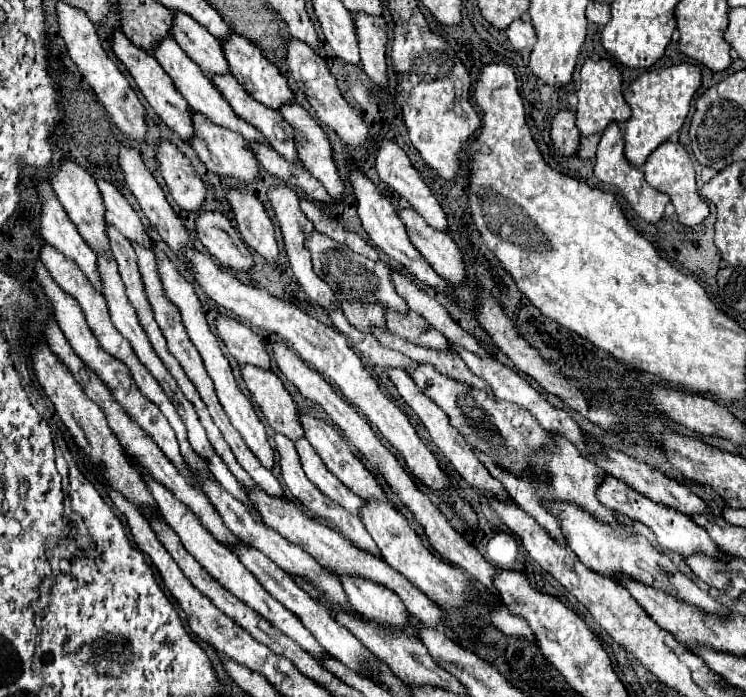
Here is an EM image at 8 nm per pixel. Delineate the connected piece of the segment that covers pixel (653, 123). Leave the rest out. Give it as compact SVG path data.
M681 63L663 69L649 69L645 77L637 77L625 91L625 101L631 107L631 119L625 125L625 157L631 165L641 167L655 147L665 143L673 133L677 133L689 113L691 99L701 85L699 67Z

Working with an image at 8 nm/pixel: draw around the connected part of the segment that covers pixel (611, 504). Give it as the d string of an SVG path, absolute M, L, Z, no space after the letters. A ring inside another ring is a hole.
M609 473L605 475L603 483L597 489L597 499L611 509L617 515L625 515L633 521L641 521L643 525L647 525L655 535L657 541L663 549L667 551L675 551L681 557L689 557L693 553L705 553L709 557L723 557L717 549L717 545L711 541L711 537L707 535L707 531L699 525L695 525L689 517L683 517L683 513L675 513L675 509L665 509L663 505L655 505L655 501L649 501L647 497L641 497L641 493L637 493L635 489L631 489L629 485L625 485L623 481L617 481L615 477L611 477Z

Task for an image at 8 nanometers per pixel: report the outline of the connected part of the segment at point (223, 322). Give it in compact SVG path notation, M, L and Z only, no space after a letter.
M221 315L215 319L215 327L217 327L217 337L227 347L227 351L235 357L237 363L241 365L251 363L261 369L269 369L271 359L267 355L265 343L247 325L239 323L233 317Z

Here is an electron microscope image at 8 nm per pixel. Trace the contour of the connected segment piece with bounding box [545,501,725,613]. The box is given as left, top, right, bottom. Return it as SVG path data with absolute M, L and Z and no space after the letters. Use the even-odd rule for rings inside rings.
M551 501L545 503L545 509L559 521L561 525L561 533L567 541L567 545L575 551L575 555L579 557L579 561L583 561L583 565L587 565L589 569L603 573L607 577L613 577L613 573L623 571L625 575L629 575L635 581L641 581L645 585L651 585L655 589L661 589L663 593L671 593L675 597L681 597L709 613L725 613L725 609L721 607L721 603L717 603L713 597L709 597L707 591L703 591L701 587L697 587L687 575L683 575L673 561L669 559L667 553L657 551L647 537L643 537L641 533L633 531L631 527L609 527L607 523L601 523L599 519L595 519L591 513L583 511L581 507L573 505L573 503L565 503L565 501Z

